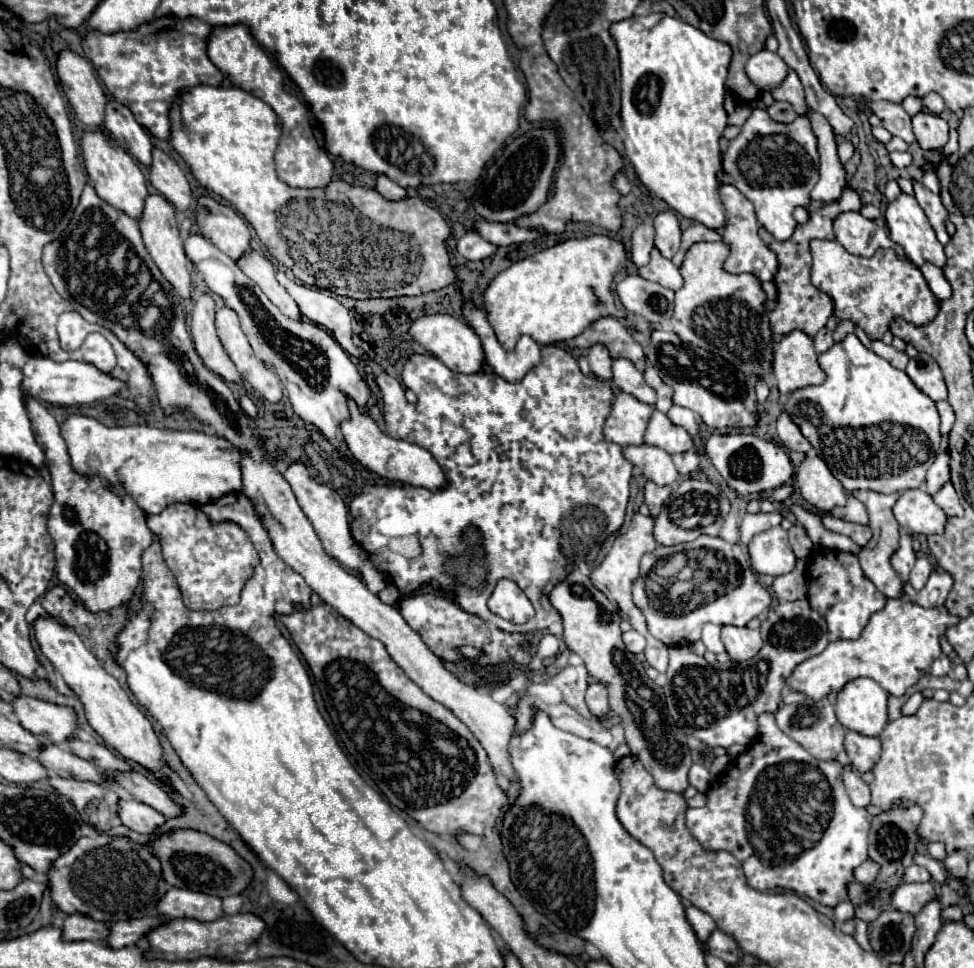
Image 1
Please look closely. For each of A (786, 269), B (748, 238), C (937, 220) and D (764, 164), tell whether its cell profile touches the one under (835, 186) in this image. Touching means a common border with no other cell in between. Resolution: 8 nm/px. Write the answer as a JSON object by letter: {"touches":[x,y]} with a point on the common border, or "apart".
{"A":{"touches":[839,198]},"B":"apart","C":"apart","D":{"touches":[819,156]}}

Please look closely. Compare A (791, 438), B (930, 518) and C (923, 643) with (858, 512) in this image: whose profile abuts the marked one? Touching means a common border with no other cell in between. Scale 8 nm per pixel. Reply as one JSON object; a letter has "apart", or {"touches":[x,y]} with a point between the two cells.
{"A":"apart","B":"apart","C":"apart"}

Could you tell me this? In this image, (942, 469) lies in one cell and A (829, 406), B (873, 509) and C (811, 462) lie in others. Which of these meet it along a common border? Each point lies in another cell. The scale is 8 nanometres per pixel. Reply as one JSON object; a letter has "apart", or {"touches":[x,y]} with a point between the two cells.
{"A":{"touches":[927,469]},"B":"apart","C":"apart"}

